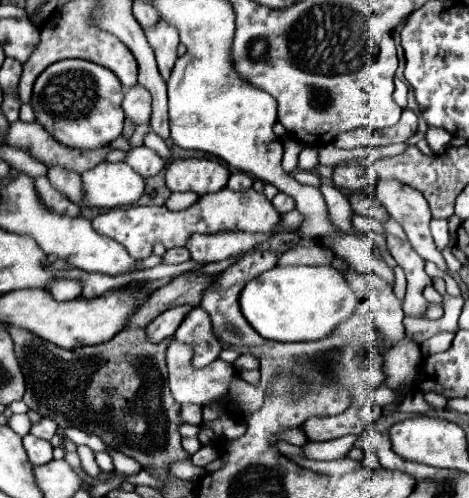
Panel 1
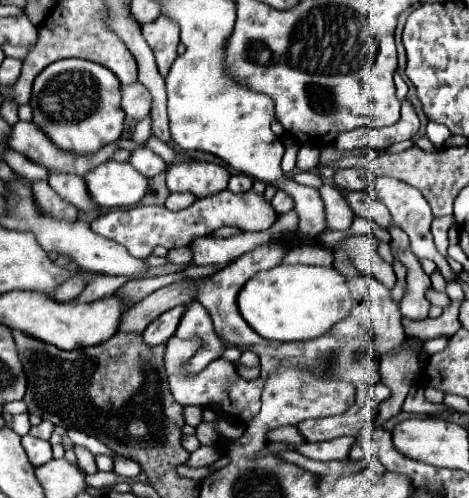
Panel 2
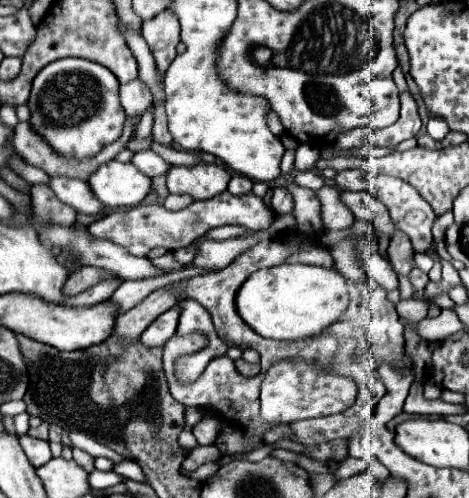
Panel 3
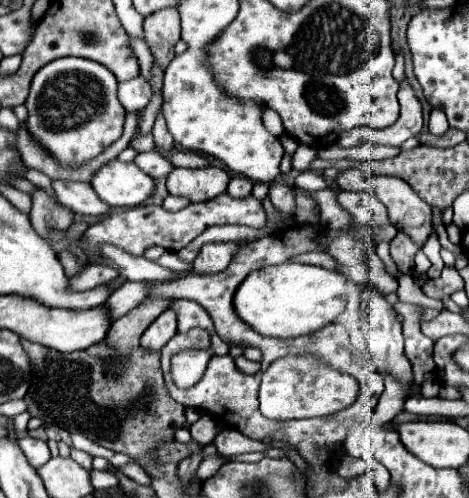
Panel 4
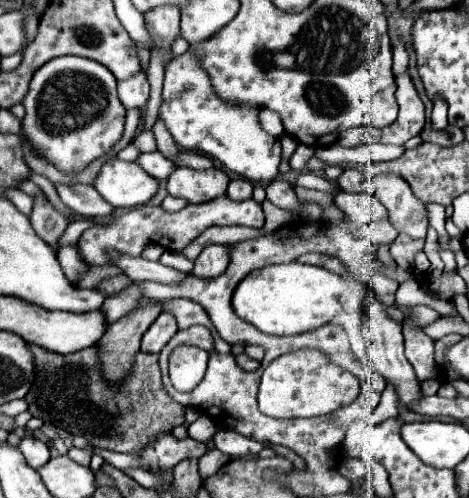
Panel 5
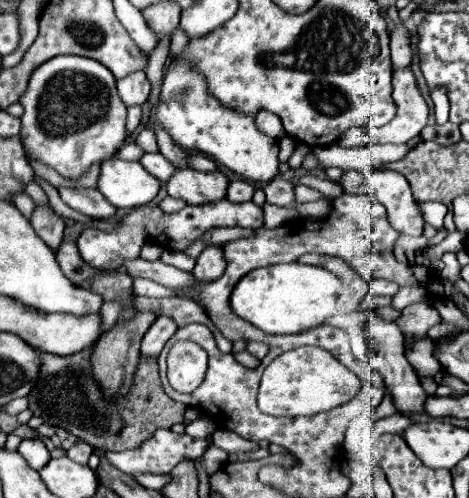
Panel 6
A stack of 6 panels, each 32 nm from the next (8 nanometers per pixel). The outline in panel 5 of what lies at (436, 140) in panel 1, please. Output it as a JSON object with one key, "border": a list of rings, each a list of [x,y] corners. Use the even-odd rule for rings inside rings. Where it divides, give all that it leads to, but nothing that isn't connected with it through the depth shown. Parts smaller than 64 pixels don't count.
{"border":[[[436,96],[432,110],[432,126],[442,130],[446,124],[448,124],[448,104],[440,96]]]}

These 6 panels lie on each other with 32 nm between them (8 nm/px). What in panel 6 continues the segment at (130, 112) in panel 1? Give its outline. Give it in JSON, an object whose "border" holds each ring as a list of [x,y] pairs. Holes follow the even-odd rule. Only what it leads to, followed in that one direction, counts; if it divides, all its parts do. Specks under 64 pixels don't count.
{"border":[[[144,70],[132,72],[118,80],[118,94],[126,106],[144,104],[150,94],[150,80]]]}

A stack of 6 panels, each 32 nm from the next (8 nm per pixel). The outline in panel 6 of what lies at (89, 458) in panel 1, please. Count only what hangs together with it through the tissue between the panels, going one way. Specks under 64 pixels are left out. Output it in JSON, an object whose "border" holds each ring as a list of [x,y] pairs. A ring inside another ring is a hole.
{"border":[[[76,442],[76,444],[68,450],[66,456],[72,458],[74,462],[86,464],[86,462],[88,462],[88,456],[90,456],[90,452],[88,452],[88,444],[86,444],[86,442]]]}

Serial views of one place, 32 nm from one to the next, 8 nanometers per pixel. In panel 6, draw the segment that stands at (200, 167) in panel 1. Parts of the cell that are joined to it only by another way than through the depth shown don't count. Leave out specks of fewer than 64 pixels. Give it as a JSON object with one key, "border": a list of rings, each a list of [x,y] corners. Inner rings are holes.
{"border":[[[186,168],[174,172],[166,190],[172,198],[182,198],[192,206],[214,204],[226,198],[228,178],[222,172],[198,172],[194,168]]]}

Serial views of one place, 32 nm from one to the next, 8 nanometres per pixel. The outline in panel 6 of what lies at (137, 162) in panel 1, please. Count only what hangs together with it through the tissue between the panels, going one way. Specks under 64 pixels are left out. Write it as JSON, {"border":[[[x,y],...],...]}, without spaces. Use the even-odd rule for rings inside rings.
{"border":[[[156,152],[156,154],[144,154],[144,156],[140,158],[140,164],[142,164],[152,176],[156,176],[160,182],[168,182],[170,176],[176,172],[176,168],[174,168],[160,152]]]}

